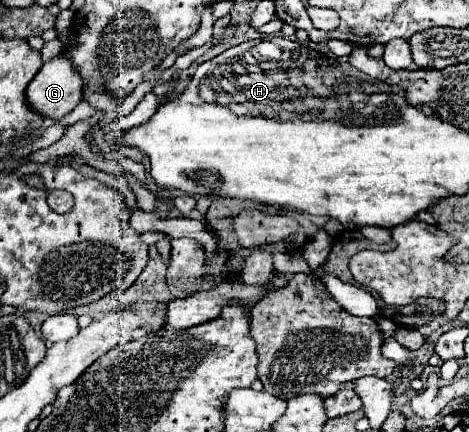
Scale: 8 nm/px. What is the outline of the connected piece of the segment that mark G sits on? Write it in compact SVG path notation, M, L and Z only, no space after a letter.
M64 56L46 62L26 88L26 104L38 114L60 120L82 100L82 78Z

